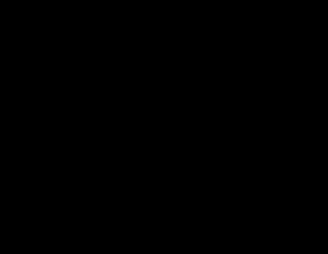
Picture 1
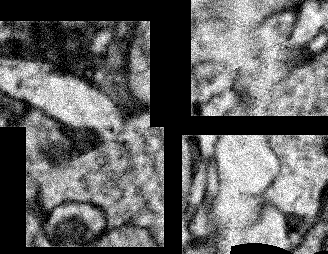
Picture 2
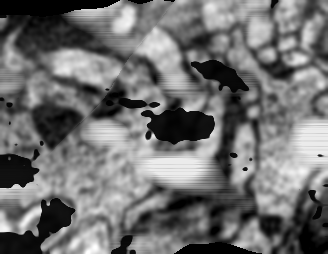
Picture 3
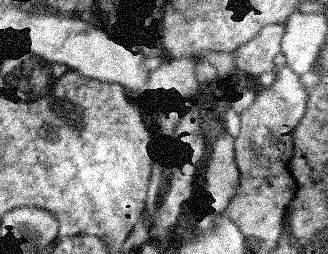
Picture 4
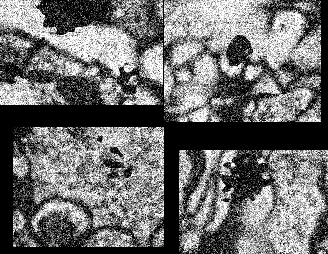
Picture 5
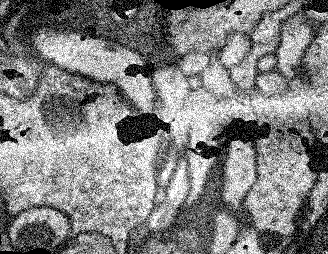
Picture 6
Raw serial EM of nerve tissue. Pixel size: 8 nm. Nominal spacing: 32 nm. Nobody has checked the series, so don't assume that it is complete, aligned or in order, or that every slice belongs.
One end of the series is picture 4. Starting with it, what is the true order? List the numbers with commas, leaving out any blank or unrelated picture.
4, 2, 5, 6, 3

